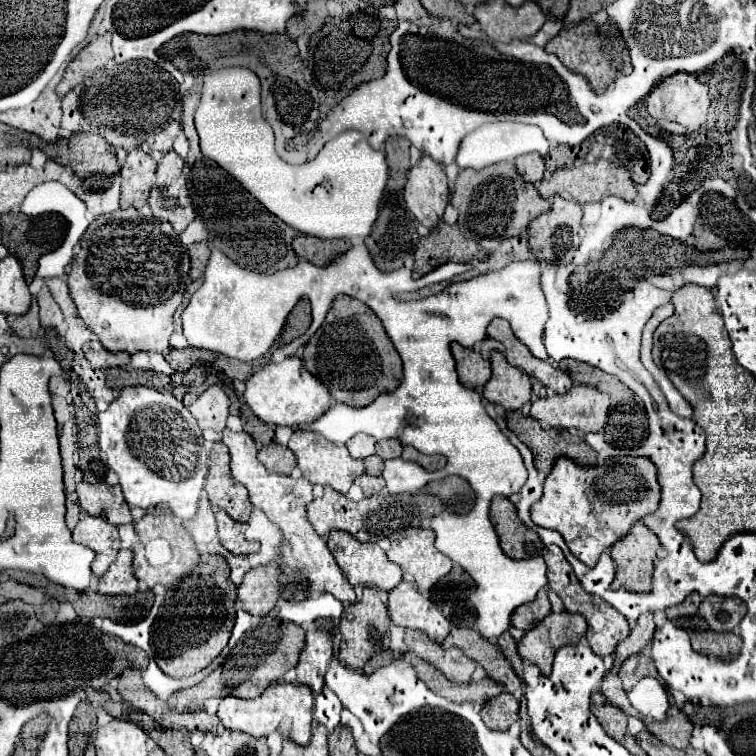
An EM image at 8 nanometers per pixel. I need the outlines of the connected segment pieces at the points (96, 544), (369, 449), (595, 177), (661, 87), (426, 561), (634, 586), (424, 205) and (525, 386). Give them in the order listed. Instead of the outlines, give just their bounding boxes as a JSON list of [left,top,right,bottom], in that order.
[[73,515,119,577],[347,433,375,459],[539,159,637,203],[645,73,709,135],[387,529,453,591],[611,523,659,593],[405,157,449,229],[483,353,531,411]]

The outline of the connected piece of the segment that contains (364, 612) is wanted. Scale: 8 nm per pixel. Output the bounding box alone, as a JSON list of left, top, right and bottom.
[339,587,391,669]

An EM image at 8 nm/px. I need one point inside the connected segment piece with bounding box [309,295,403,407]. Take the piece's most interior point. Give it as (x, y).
(369, 365)

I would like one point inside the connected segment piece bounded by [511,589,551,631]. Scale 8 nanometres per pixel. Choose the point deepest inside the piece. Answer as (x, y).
(528, 615)

